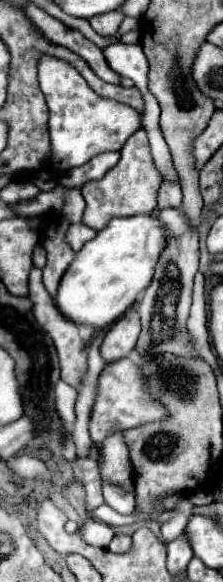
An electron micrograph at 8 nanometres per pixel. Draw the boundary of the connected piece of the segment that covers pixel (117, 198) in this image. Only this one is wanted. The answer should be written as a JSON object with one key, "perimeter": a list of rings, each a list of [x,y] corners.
{"perimeter":[[[144,128],[136,130],[128,138],[120,154],[122,154],[120,162],[110,172],[106,172],[102,180],[94,180],[84,186],[86,210],[82,222],[94,230],[106,228],[112,218],[130,218],[130,216],[152,212],[156,208],[156,190],[160,186],[160,174],[150,154],[146,130]]]}

